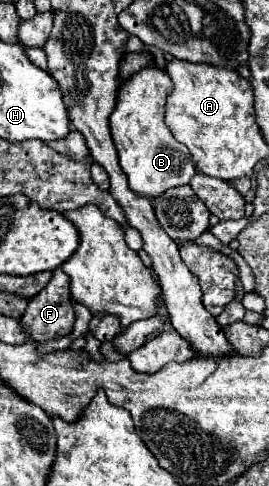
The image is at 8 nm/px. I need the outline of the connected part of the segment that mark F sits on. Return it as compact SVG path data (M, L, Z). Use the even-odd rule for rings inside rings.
M62 268L52 270L48 286L38 292L38 296L30 298L20 326L38 344L72 332L74 310L70 302L70 280Z

